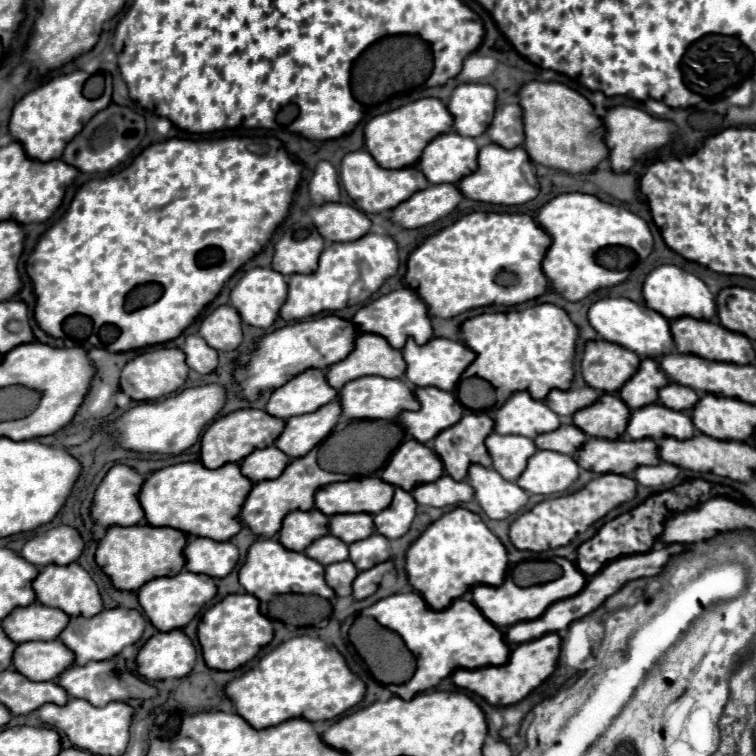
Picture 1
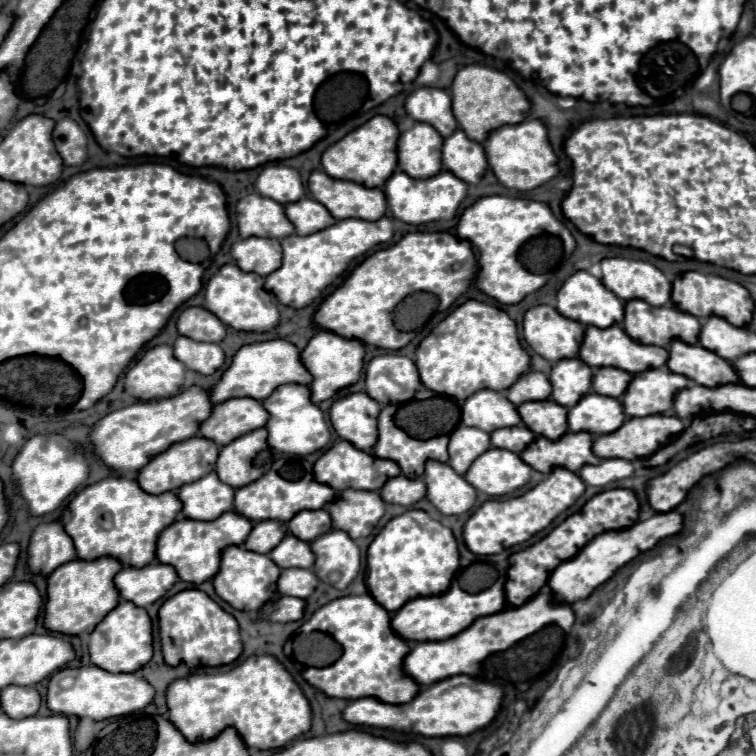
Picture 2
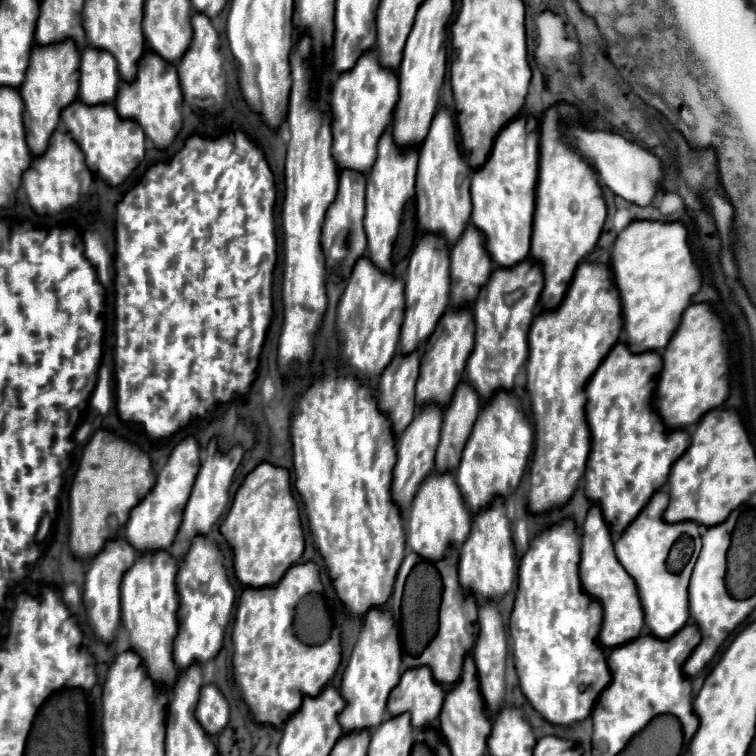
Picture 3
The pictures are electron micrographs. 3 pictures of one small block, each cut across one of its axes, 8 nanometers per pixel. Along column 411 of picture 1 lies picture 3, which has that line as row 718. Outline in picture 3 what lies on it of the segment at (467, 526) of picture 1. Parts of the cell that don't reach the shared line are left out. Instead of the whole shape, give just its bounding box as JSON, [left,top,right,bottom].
[510,518,610,726]

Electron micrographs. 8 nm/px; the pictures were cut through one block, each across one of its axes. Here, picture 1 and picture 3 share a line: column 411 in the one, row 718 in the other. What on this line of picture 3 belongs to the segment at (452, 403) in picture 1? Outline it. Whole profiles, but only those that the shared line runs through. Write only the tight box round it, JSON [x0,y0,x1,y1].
[386,666,444,728]

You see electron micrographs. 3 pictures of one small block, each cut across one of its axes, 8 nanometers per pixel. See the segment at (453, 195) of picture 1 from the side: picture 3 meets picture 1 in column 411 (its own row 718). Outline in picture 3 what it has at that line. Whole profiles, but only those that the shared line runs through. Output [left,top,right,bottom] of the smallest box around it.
[196,684,230,734]

